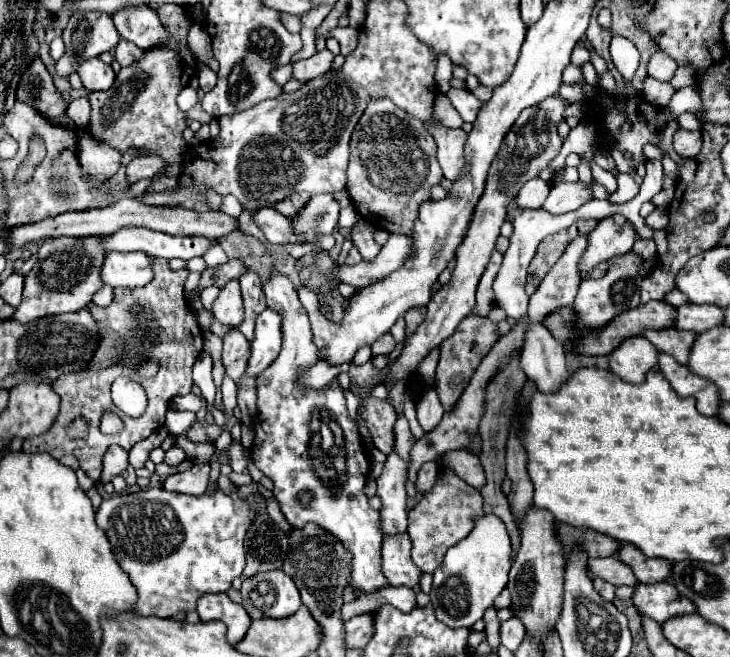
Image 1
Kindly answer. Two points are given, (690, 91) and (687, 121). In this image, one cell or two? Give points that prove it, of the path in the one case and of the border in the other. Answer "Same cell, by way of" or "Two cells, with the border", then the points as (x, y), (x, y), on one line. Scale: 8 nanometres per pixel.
Two cells, with the border (675, 118), (679, 117), (682, 113), (691, 112), (691, 114), (695, 114), (695, 116), (698, 119), (701, 119)

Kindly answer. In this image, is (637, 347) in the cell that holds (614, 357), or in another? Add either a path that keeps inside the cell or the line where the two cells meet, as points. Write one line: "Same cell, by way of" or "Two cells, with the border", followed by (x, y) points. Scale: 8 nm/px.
Same cell, by way of (626, 355)

